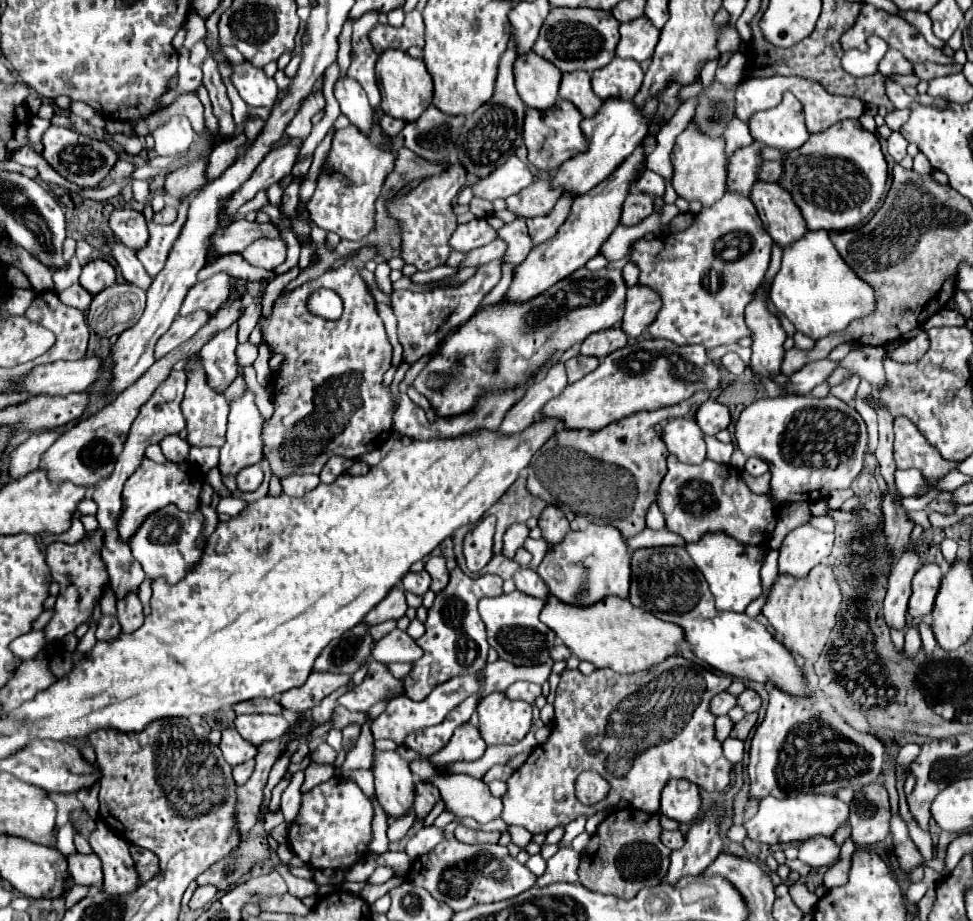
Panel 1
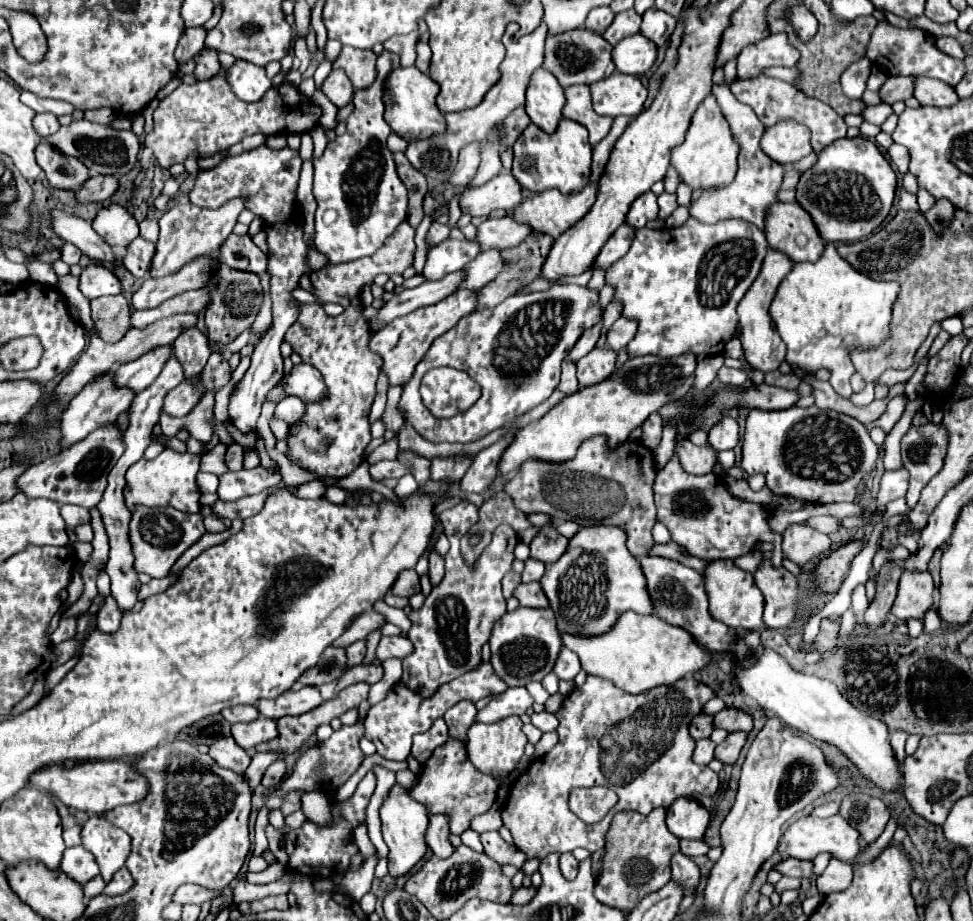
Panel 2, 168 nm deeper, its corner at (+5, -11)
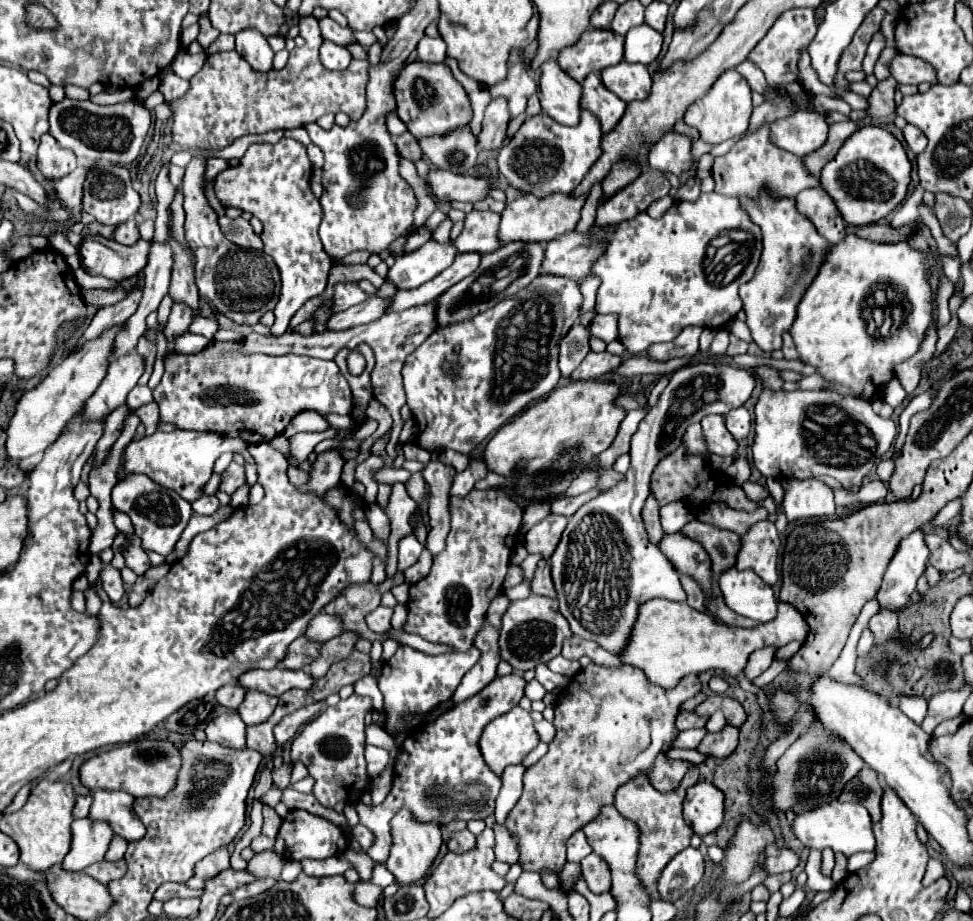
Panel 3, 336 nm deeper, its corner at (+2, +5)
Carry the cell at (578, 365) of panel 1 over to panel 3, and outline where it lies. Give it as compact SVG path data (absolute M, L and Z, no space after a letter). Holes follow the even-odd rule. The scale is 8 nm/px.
M574 324L570 328L570 332L562 338L562 344L560 344L560 372L562 372L564 378L568 378L580 366L582 358L590 352L588 338L590 338L588 328L584 328L580 324Z

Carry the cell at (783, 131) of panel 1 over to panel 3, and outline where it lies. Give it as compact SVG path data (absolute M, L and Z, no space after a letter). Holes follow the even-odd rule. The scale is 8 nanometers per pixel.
M794 112L792 116L774 120L770 124L772 142L796 156L806 156L824 144L828 136L828 124L822 114L816 112Z

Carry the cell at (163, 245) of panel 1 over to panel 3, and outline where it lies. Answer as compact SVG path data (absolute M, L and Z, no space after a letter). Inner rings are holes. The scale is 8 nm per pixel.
M128 220L128 224L122 224L120 228L116 228L114 232L114 240L124 244L124 246L132 246L140 240L140 232L138 232L138 226L134 220Z

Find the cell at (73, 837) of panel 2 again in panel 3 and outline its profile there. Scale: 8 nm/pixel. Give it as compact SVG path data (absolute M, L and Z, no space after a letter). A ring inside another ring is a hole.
M78 796L74 812L72 812L74 818L86 818L88 810L90 810L90 804L92 804L92 796Z

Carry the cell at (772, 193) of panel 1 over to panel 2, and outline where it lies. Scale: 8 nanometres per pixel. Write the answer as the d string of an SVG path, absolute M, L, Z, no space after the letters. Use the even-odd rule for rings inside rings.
M777 202L771 206L765 236L771 248L785 252L795 262L819 260L825 250L825 240L821 240L813 218L797 202Z

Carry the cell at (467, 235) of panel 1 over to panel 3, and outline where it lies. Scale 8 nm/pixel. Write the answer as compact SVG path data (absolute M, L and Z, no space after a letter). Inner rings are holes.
M428 240L418 250L400 256L400 260L396 260L396 264L390 268L388 278L396 284L398 290L416 288L432 280L442 270L446 270L454 262L456 254L458 252L452 240L448 242Z

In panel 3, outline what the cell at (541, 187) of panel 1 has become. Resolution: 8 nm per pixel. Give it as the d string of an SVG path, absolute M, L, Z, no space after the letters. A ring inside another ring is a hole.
M472 210L464 220L462 234L454 240L458 252L492 252L498 248L500 214Z

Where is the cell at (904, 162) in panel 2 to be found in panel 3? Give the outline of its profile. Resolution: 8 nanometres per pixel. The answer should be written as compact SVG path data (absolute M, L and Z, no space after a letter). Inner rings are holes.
M906 124L902 132L904 132L904 140L906 140L906 144L910 146L912 152L918 154L918 152L922 152L926 148L926 136L920 132L920 128Z

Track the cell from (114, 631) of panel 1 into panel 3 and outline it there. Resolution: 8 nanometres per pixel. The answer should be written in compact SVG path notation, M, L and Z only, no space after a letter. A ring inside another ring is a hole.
M104 566L102 568L102 572L100 572L100 578L102 578L102 584L104 584L104 590L106 590L106 594L110 596L110 600L114 602L114 604L118 604L120 602L120 598L124 596L124 582L122 582L122 578L120 578L120 570L116 570L116 568L112 568L112 566Z

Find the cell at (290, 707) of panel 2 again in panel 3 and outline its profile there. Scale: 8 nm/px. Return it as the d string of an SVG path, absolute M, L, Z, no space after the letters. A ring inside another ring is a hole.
M252 670L240 676L240 684L248 690L258 690L268 696L282 696L292 688L308 690L314 684L314 678L304 670Z

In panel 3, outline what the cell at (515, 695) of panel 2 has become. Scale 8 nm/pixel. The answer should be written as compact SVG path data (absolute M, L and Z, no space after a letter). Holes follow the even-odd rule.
M520 672L494 678L482 692L472 696L472 700L444 712L436 724L428 724L428 728L420 728L420 732L412 730L412 736L404 740L404 748L398 750L392 790L386 800L378 806L366 806L360 800L354 802L360 824L374 834L374 844L366 850L372 860L386 862L392 844L388 822L400 808L408 808L420 822L434 820L442 826L452 820L486 820L494 814L494 800L502 782L484 764L478 750L478 738L490 720L510 712L522 700L524 690L526 680Z

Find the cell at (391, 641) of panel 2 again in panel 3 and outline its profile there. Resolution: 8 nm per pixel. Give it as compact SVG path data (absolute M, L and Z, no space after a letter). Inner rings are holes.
M378 606L374 612L370 612L366 616L366 624L372 632L382 632L386 634L392 626L390 626L390 618L392 618L392 610L390 608L384 608L384 606Z

